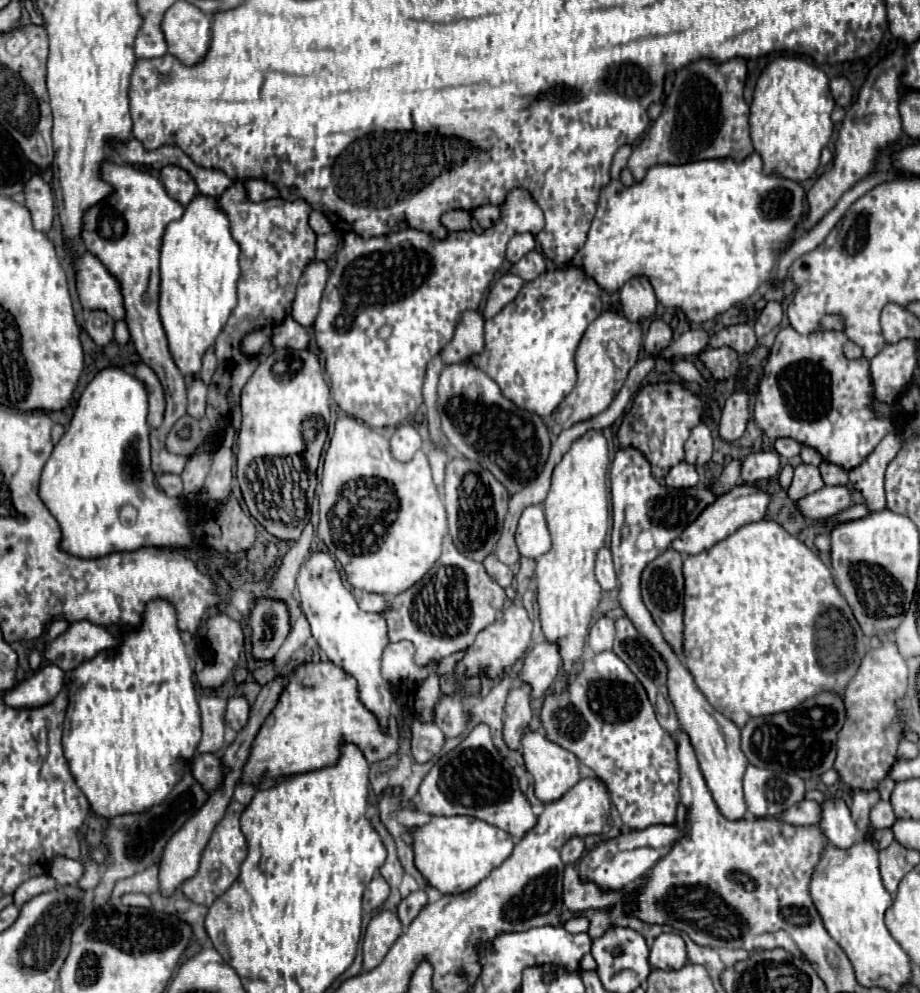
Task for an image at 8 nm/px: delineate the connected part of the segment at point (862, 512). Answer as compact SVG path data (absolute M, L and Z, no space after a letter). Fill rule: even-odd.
M850 505L846 511L842 511L836 519L838 521L852 521L852 519L862 519L868 515L866 505Z

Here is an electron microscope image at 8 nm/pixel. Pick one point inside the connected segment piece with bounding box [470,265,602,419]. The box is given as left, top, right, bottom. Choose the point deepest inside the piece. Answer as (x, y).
(530, 345)

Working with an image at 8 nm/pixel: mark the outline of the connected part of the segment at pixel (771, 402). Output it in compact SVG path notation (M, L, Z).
M790 325L782 327L758 385L754 421L768 437L796 439L802 445L814 447L824 461L850 471L896 427L892 417L880 419L872 411L870 363L868 359L846 359L842 353L844 343L846 335L842 331L800 335Z

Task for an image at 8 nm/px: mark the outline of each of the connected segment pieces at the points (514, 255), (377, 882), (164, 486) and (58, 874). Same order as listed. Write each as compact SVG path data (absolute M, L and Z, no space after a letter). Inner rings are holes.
M520 233L520 235L514 235L508 243L508 251L506 251L506 259L510 263L518 263L526 253L530 253L536 245L536 239L532 233Z
M378 875L378 877L374 877L372 881L370 881L370 885L366 887L366 891L364 891L364 911L366 913L372 913L372 911L376 911L384 901L386 901L386 897L388 897L388 893L390 893L390 887L388 887L388 883Z
M172 473L156 475L156 483L168 497L180 497L182 493L182 481L178 475L172 475Z
M56 855L56 859L52 859L48 867L48 873L56 879L58 885L72 885L72 883L78 883L78 879L82 877L84 865L80 861Z

